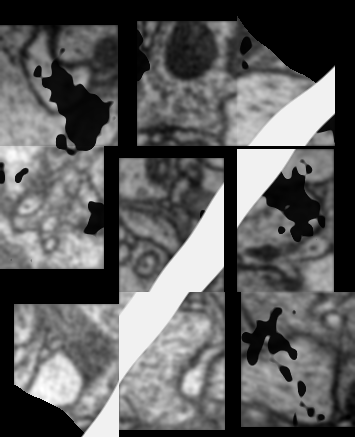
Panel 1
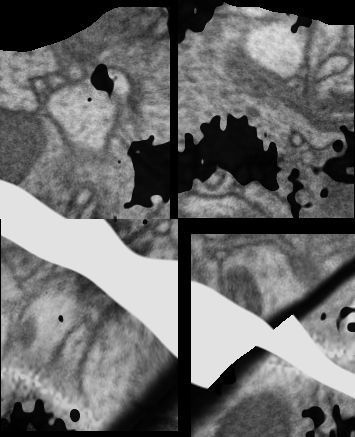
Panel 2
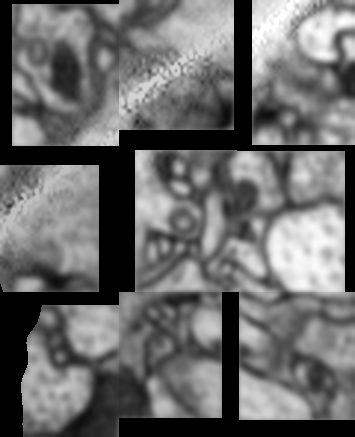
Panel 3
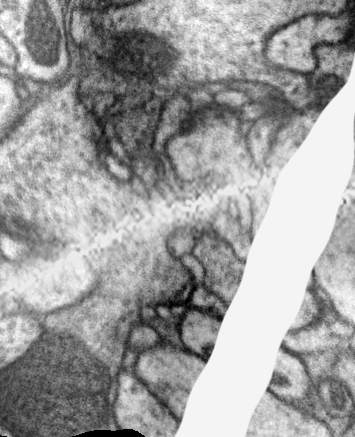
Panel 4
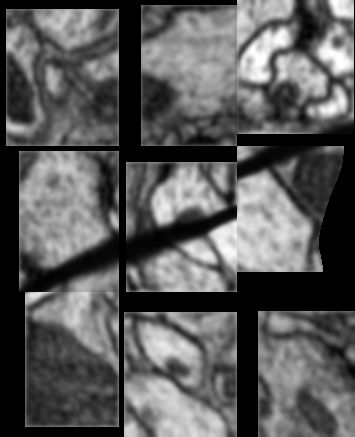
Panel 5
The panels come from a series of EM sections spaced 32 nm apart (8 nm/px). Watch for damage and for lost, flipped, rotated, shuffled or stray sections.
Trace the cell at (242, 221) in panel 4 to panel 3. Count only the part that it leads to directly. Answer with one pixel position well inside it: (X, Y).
(259, 225)

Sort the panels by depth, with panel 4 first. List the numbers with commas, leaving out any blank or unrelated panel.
4, 5, 3, 2, 1

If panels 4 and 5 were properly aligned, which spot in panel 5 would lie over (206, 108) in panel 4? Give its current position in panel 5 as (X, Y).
(192, 141)

